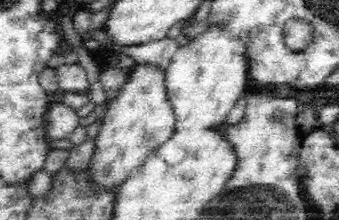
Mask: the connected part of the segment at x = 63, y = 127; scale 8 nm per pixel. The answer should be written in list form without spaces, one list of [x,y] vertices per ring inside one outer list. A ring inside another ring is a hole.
[[[63,104],[53,105],[45,123],[48,139],[53,145],[64,145],[78,123],[80,117],[70,107]]]

